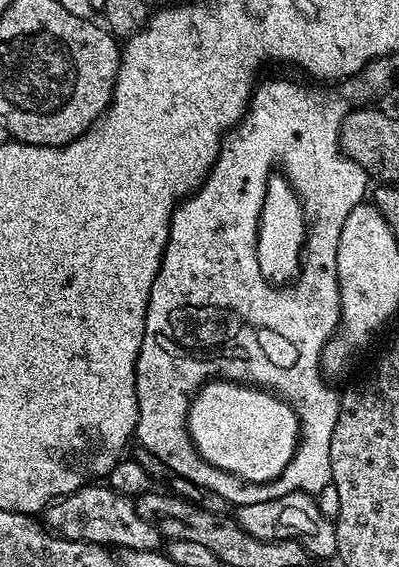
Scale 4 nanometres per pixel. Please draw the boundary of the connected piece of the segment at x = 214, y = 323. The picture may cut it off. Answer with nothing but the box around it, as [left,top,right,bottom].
[135,82,370,507]

